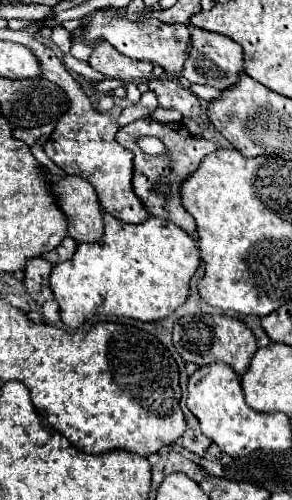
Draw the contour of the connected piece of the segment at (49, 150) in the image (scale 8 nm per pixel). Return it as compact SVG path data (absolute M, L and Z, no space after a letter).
M76 92L70 98L70 110L56 124L52 138L44 144L44 150L48 158L66 174L82 176L94 186L104 212L112 214L122 222L138 224L148 218L148 212L132 190L134 154L116 142L116 132L118 122L110 114L96 112L84 92Z

